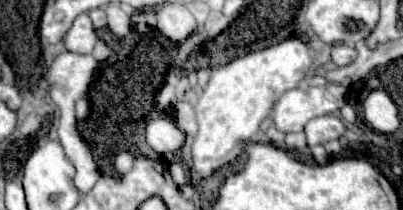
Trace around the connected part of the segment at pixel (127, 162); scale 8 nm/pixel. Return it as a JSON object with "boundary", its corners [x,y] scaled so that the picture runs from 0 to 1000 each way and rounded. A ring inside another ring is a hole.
{"boundary":[[[300,719],[290,748],[285,748],[285,805],[305,833],[305,824],[320,824],[330,805],[330,776],[335,776],[335,738],[325,719]]]}

